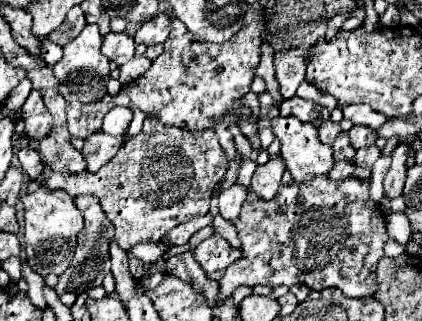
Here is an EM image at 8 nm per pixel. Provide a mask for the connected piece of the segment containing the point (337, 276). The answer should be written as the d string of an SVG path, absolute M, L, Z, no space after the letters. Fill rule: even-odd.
M306 176L302 184L288 184L278 190L278 196L272 200L260 200L258 196L248 194L248 200L242 206L238 218L232 220L236 226L238 238L242 242L242 258L230 268L226 268L220 278L220 298L228 298L234 288L240 284L256 286L266 284L270 288L276 286L294 286L308 284L310 290L324 290L328 286L340 288L346 296L372 296L376 292L374 268L378 260L384 256L384 242L388 240L386 222L380 210L376 210L372 200L368 198L368 180L346 178L346 180L328 180L326 176Z

